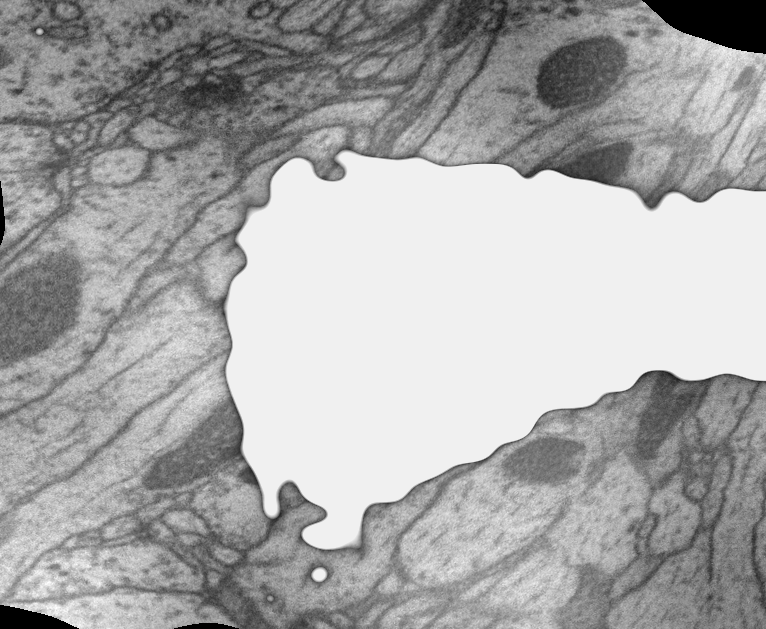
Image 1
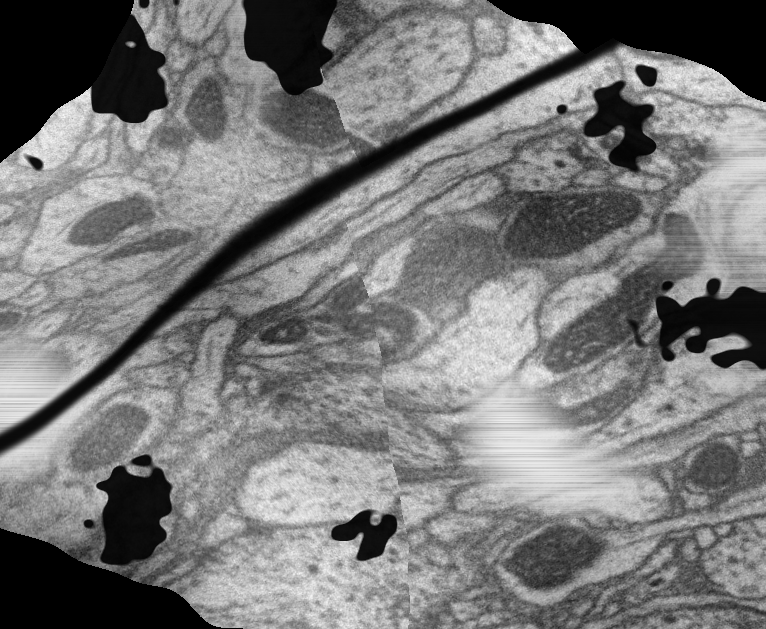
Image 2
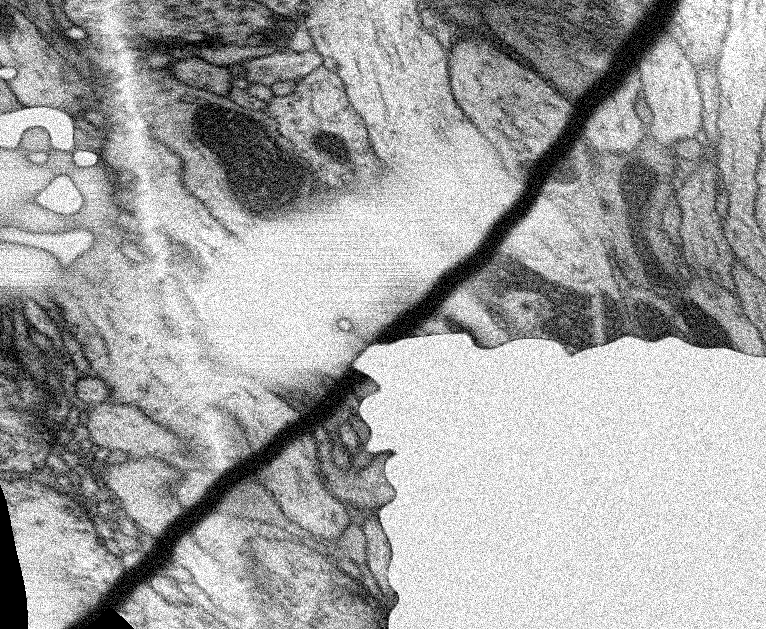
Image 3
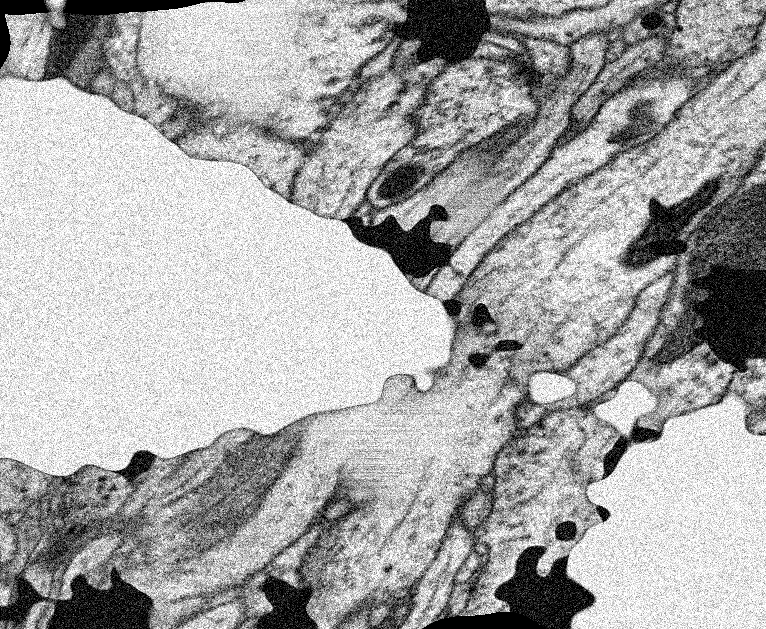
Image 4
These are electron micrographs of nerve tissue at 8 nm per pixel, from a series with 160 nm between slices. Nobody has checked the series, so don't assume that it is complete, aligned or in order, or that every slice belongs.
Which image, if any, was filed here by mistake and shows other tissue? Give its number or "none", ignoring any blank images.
none

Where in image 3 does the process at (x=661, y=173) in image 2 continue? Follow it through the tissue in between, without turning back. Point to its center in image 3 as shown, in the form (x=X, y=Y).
(x=269, y=69)

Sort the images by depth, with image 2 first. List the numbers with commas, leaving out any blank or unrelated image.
2, 3, 1, 4

